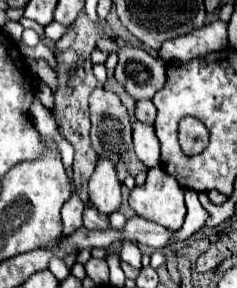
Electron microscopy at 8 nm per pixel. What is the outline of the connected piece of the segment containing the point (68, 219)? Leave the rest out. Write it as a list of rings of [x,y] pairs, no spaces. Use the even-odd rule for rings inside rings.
[[[76,195],[76,199],[70,199],[64,203],[62,207],[62,223],[64,223],[64,229],[62,229],[61,236],[50,242],[46,248],[53,249],[59,246],[61,239],[65,238],[66,235],[70,235],[74,229],[78,229],[82,225],[82,211],[84,211],[84,203],[82,199]]]

